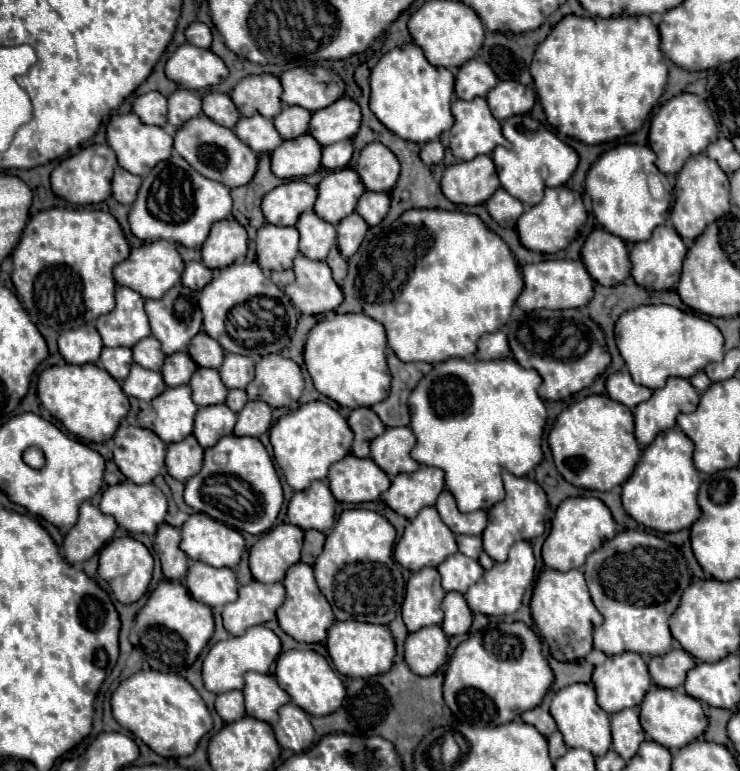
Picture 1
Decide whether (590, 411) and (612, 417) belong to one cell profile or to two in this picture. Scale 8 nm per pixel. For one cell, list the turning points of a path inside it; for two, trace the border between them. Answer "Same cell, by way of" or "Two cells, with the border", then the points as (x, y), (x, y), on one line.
Same cell, by way of (601, 415)

